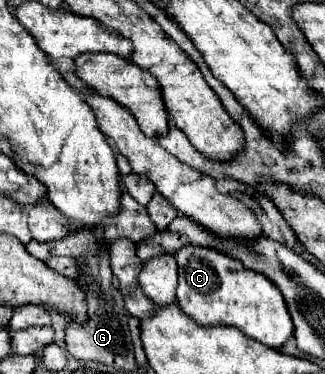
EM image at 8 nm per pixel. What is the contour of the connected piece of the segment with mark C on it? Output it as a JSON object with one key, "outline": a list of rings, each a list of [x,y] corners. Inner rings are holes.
{"outline":[[[190,242],[174,256],[178,262],[178,306],[198,324],[238,326],[246,336],[272,348],[282,348],[294,334],[282,292],[278,292],[278,288],[274,288],[260,272],[250,272],[248,268],[242,268],[238,260]]]}

